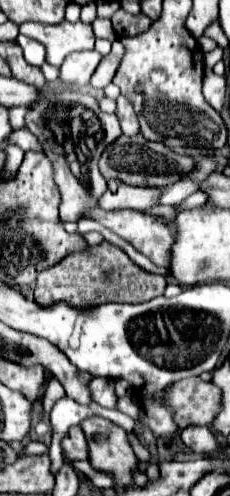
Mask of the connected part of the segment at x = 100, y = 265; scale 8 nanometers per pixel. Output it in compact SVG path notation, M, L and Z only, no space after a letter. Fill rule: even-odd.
M101 242L89 248L87 252L75 252L55 268L41 272L35 284L35 300L43 306L67 300L67 304L75 304L75 308L85 308L85 306L91 308L107 300L113 300L115 296L121 296L121 302L139 304L161 296L165 286L167 282L163 276L139 268L121 248L109 242Z

